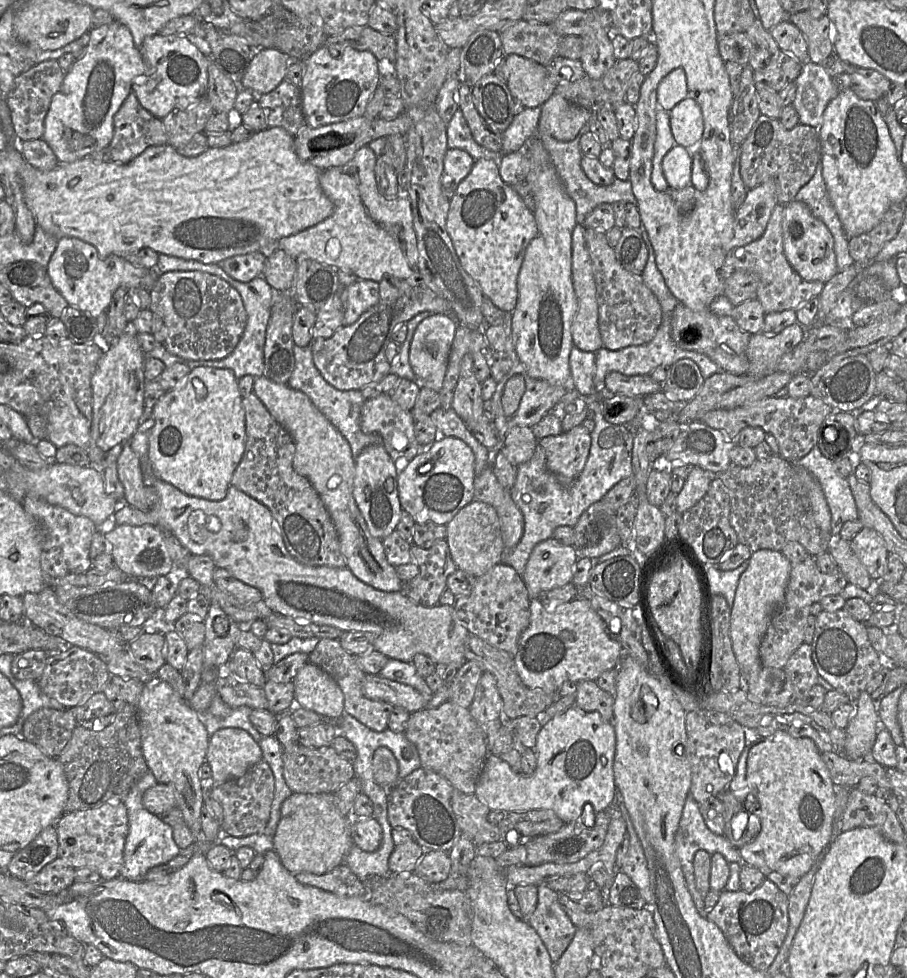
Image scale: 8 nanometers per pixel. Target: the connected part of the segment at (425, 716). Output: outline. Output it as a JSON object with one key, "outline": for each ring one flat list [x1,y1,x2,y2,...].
{"outline":[[447,700,436,708,426,707,412,712,404,734,417,748,421,768,444,777,459,792,475,794,477,781,489,752,485,734,469,708]]}

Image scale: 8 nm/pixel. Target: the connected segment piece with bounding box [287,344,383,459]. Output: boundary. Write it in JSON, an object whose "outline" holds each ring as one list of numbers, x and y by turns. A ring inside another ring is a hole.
{"outline":[[293,346,295,367,288,380,288,386,294,390,306,394,315,407,337,428,337,430,348,441,353,457,356,459,359,454,368,446,383,445,381,435,377,433,365,434,361,430,361,409,366,401,360,390,339,390,330,385,322,377,313,362,312,350,310,346]]}

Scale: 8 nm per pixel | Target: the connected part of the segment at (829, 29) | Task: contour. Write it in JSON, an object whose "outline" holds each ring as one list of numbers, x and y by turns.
{"outline":[[808,9,788,16,806,38,809,60,815,64,823,64,834,51,834,29,829,17,823,15,813,18]]}

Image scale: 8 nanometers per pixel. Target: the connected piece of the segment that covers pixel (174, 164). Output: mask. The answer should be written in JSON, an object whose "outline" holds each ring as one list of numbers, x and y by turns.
{"outline":[[269,127,256,132,250,139,242,142,231,143,222,148,209,148,202,154,194,157,185,157,169,144,149,146,141,154,127,163,114,161,101,162,84,157,71,163,59,163,50,171,35,168,29,162,20,168,20,176,24,183,25,201,31,210,35,222,47,233,56,239,62,237,76,237,96,247,100,255,118,255,128,257,141,248,152,248,158,253,196,260,204,264,216,264,235,255,252,252,262,252,266,257,278,249,282,238,295,235,305,229,317,225,330,217,334,212,333,203,323,193,319,175,321,171,316,167,303,162,296,154,294,147,295,137,281,127]]}

